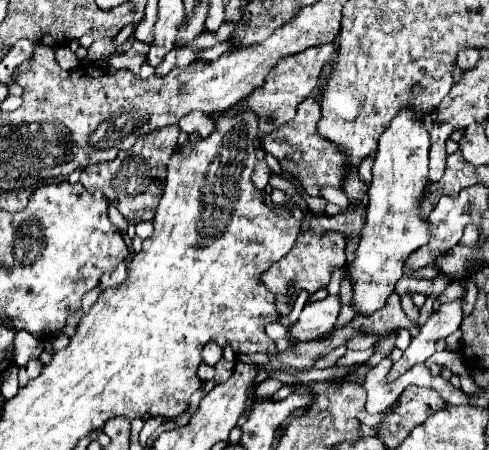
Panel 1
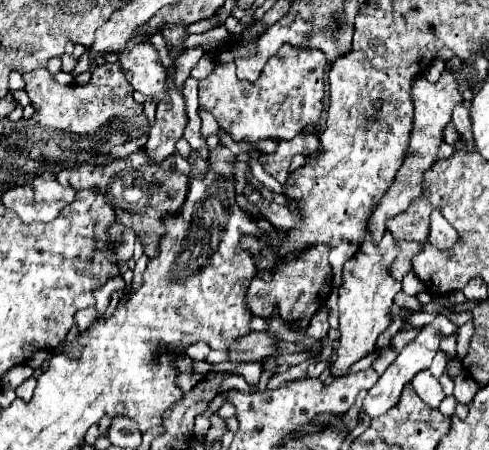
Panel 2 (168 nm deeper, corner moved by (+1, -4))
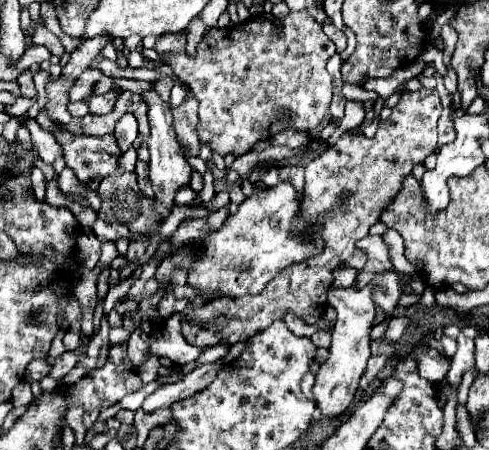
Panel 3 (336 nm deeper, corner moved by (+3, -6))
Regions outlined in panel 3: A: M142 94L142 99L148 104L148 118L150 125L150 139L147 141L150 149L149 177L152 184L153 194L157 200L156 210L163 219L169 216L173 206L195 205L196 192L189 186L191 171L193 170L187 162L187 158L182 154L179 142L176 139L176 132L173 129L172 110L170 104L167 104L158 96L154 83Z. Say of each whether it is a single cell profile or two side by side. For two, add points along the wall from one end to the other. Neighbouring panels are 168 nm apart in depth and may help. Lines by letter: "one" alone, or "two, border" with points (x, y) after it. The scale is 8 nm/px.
A: two, border (188, 185), (183, 185), (175, 193), (173, 198), (175, 204)

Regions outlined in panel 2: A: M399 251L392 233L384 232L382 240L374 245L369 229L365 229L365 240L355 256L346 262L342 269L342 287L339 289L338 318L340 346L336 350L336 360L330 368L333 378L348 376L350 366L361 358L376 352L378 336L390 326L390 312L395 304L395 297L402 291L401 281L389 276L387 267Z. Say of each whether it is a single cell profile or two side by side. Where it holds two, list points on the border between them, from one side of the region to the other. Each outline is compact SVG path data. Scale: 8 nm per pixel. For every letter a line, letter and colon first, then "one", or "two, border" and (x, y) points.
A: one

